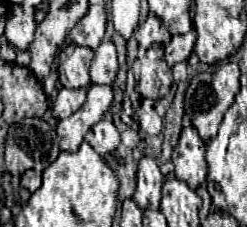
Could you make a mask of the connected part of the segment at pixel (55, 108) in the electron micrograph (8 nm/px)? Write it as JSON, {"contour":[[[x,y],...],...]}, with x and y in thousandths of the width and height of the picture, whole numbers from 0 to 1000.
{"contour":[[[243,392],[211,463],[211,507],[227,524],[267,524],[300,489],[316,489],[340,445],[348,445],[348,392]]]}

